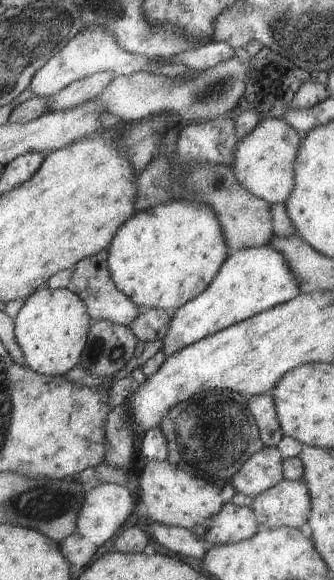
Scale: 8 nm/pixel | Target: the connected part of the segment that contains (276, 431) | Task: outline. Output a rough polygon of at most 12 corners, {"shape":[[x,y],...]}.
{"shape":[[269,393],[248,398],[266,447],[276,447],[283,432]]}

